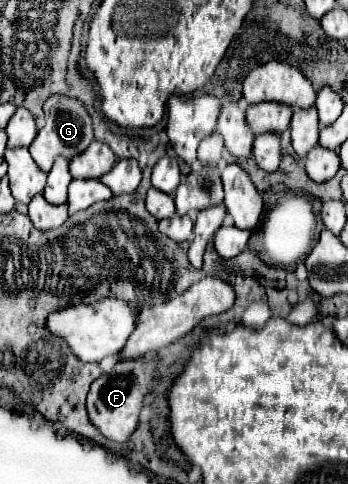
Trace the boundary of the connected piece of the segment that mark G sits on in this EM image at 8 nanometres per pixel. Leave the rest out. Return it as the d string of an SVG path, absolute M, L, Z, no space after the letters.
M63 94L49 96L43 110L45 110L45 126L37 132L37 138L29 146L29 152L37 162L37 166L49 172L57 156L65 156L67 160L71 160L75 154L83 152L93 142L93 120L91 114L85 110L83 102Z

